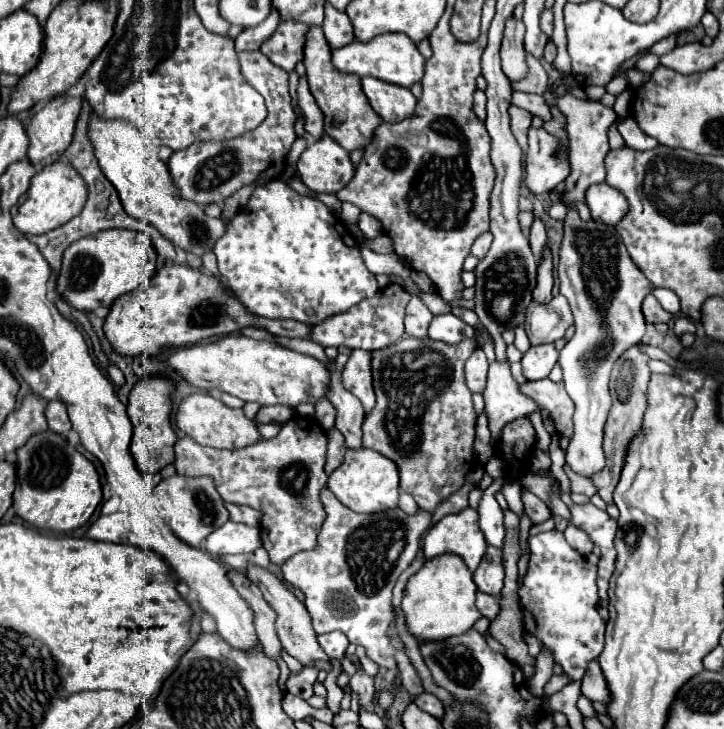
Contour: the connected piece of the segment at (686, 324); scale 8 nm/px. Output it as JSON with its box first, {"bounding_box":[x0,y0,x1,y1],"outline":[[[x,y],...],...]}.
{"bounding_box":[673,316,696,337],"outline":[[[684,316],[678,317],[678,319],[674,321],[673,331],[678,337],[684,333],[691,333],[695,335],[696,326],[689,318]]]}

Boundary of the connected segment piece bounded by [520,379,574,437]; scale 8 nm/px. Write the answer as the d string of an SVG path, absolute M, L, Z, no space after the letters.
M550 379L540 381L526 381L520 385L520 393L530 397L540 409L548 409L552 413L556 431L560 435L572 437L572 413L574 403L570 401L564 383L554 383Z

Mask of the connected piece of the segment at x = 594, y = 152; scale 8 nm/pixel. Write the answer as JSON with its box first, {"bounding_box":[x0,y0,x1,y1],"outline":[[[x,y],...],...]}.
{"bounding_box":[544,89,616,203],"outline":[[[549,89],[544,93],[544,98],[549,105],[556,105],[567,121],[567,133],[569,137],[569,162],[570,175],[566,179],[566,191],[564,191],[564,203],[585,200],[585,191],[592,183],[602,183],[606,177],[604,169],[604,157],[610,151],[608,145],[608,127],[616,121],[614,109],[602,105],[600,101],[580,101],[569,94],[554,97]]]}

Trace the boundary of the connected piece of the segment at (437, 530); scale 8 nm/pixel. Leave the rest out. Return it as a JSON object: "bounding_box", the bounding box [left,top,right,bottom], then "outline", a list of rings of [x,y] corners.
{"bounding_box":[424,507,486,571],"outline":[[[466,507],[460,513],[442,517],[424,535],[424,557],[434,559],[444,553],[454,553],[464,559],[470,571],[476,571],[486,553],[486,539],[478,527],[478,513]]]}

